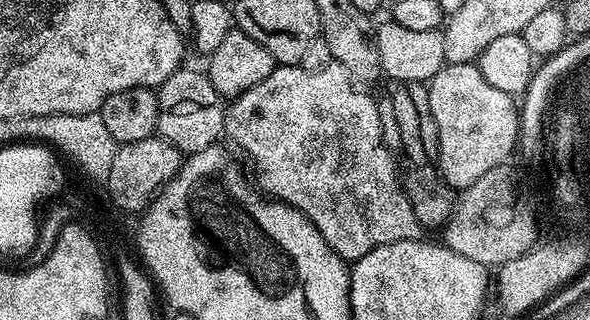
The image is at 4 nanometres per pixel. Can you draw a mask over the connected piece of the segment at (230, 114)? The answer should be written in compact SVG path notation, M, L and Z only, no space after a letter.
M332 60L326 61L326 63L326 66L321 66L318 70L304 70L306 67L301 64L296 66L274 65L271 76L267 76L267 80L259 80L259 84L247 88L228 103L225 111L224 137L230 138L249 157L249 162L253 165L254 179L252 178L252 181L262 195L298 210L317 229L319 236L323 236L325 243L340 258L345 259L346 263L352 264L357 259L367 256L367 252L371 252L380 246L395 244L401 240L416 239L420 235L417 233L422 233L423 227L417 221L415 212L412 210L412 204L409 203L408 196L405 194L405 188L399 174L397 178L397 166L393 163L394 151L384 144L383 127L380 124L379 108L377 107L378 99L374 96L372 98L361 87L364 85L358 81L353 73L347 68L343 68L343 64Z

